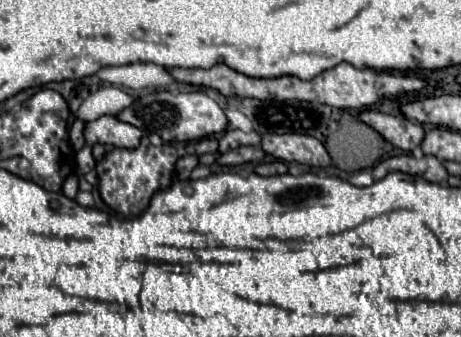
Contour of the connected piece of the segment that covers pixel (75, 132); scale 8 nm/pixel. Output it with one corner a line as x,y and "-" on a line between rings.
76,119
70,129
70,143
76,151
82,149
82,145
84,145
84,127
86,127
86,123
82,119

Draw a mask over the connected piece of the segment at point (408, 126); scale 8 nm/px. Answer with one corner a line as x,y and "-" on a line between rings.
362,111
358,119
376,129
388,143
402,151
412,151
424,139
424,127
406,117
394,117
380,111

